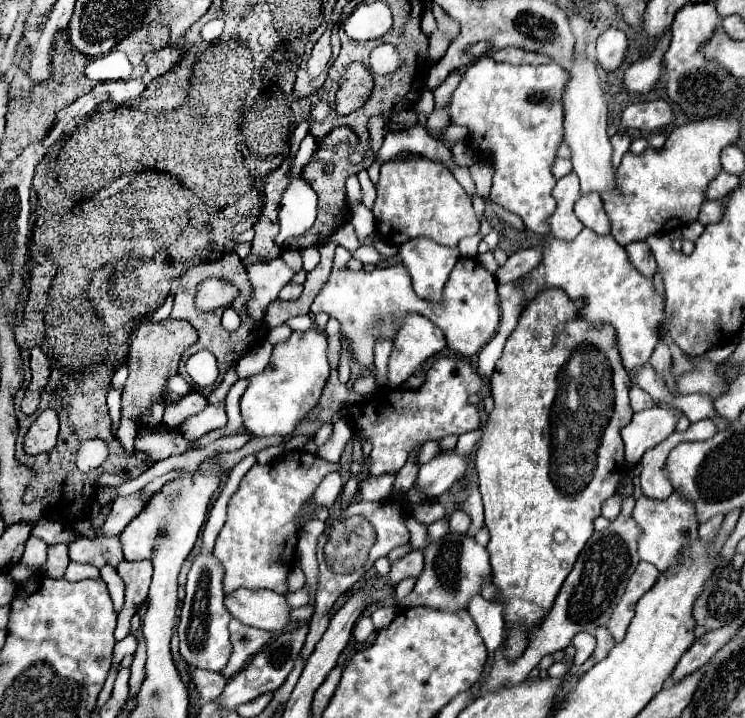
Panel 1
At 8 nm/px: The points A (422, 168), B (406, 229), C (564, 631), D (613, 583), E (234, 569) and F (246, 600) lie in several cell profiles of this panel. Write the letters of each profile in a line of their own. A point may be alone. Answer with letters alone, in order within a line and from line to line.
A B
C D
E
F

